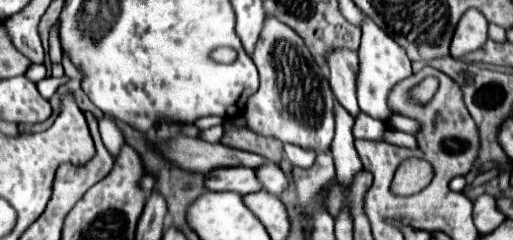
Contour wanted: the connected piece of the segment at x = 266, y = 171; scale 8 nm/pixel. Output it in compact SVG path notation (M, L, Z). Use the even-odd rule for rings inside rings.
M266 161L260 167L256 167L254 173L256 173L258 181L262 183L262 189L266 189L272 195L280 195L288 187L288 179L276 163Z

